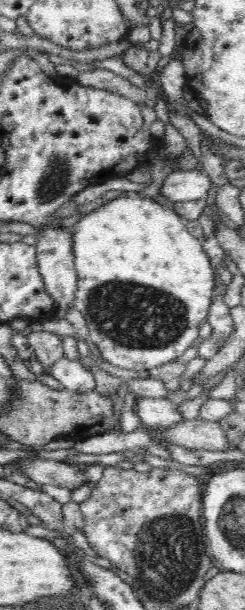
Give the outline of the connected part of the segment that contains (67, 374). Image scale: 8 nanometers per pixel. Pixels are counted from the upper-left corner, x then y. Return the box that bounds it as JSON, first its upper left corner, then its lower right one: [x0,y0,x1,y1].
[50,356,95,392]

